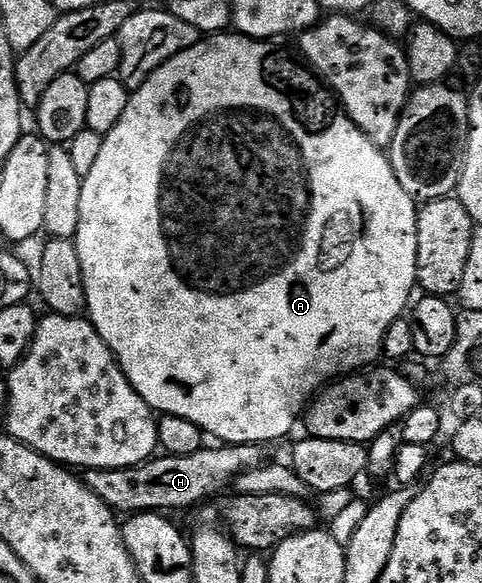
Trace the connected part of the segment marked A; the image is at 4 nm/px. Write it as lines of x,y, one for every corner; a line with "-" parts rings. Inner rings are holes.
222,34
222,35
220,35
220,36
211,36
211,37
208,37
208,38
205,38
205,39
202,39
202,40
201,40
201,41
200,41
200,42
198,42
198,43
197,43
197,44
196,44
196,45
195,45
195,46
191,46
191,47
190,47
190,48
188,48
188,49
187,49
187,50
183,50
183,51
182,51
182,52
180,52
180,54
178,54
178,56
176,56
176,57
175,57
175,58
171,58
171,59
170,59
170,60
169,60
169,61
168,61
168,62
167,62
167,63
166,63
166,64
164,64
164,65
163,65
163,66
159,66
159,70
155,70
155,71
154,71
154,72
152,72
152,73
151,73
151,75
149,75
149,77
148,77
148,78
147,78
147,82
143,82
143,86
142,86
142,87
141,87
141,88
138,88
138,89
136,89
136,91
134,91
134,92
133,92
133,93
132,93
132,95
130,95
130,97
129,97
129,105
128,105
128,106
127,106
127,110
123,110
123,118
119,118
119,122
118,122
118,123
117,123
117,125
115,125
115,126
114,126
114,128
112,128
112,130
111,130
111,131
110,131
110,132
107,132
107,133
104,133
104,137
105,137
105,141
104,141
104,142
103,142
103,151
102,151
102,152
101,152
101,153
99,153
99,158
98,158
98,159
97,159
97,161
96,161
96,162
95,162
95,167
93,167
93,169
92,169
92,170
91,170
91,174
87,174
87,175
86,175
86,176
84,176
84,177
83,177
83,179
82,179
82,182
81,182
81,185
82,185
82,186
83,186
83,198
79,198
79,230
78,230
78,231
77,231
77,235
76,235
76,237
75,237
75,243
76,243
76,245
77,245
77,249
78,249
78,250
79,250
79,262
80,262
80,263
81,263
81,265
82,265
82,266
83,266
83,286
84,286
84,287
85,287
85,293
86,293
86,294
87,294
87,302
86,302
86,303
85,303
85,307
86,307
86,309
87,309
87,319
88,319
88,321
89,321
89,323
91,323
91,324
93,324
93,325
94,325
94,326
95,326
95,330
96,330
96,331
97,331
97,333
98,333
98,334
99,334
99,338
103,338
103,342
107,342
107,346
108,346
108,347
109,347
109,348
110,348
110,350
111,350
111,351
113,351
113,357
114,357
114,358
115,358
115,359
117,359
117,361
118,361
118,362
119,362
119,366
120,366
120,367
121,367
121,369
122,369
122,370
123,370
123,374
124,374
124,375
125,375
125,376
126,376
126,377
127,377
127,379
129,379
129,381
130,381
130,382
131,382
131,386
132,386
132,387
133,387
133,388
134,388
134,389
135,389
135,391
137,391
137,393
138,393
138,394
140,394
140,395
141,395
141,397
142,397
142,398
144,398
144,399
145,399
145,400
146,400
146,401
147,401
147,402
148,402
148,403
149,403
149,407
150,407
150,408
152,408
152,409
153,409
153,411
154,411
154,413
157,413
157,414
164,414
164,415
166,415
166,416
178,416
178,417
179,417
179,418
187,418
187,422
195,422
195,426
199,426
199,427
200,427
200,428
201,428
201,430
202,430
202,432
204,432
204,433
206,433
206,434
208,434
208,435
209,435
209,436
210,436
210,437
212,437
212,439
213,439
213,436
214,436
214,438
215,438
215,439
217,439
217,440
214,440
214,441
217,441
217,442
220,442
220,443
221,443
221,444
260,444
260,445
262,445
262,446
269,446
269,443
271,443
271,442
272,442
272,440
281,440
281,439
283,439
283,438
284,438
284,436
285,436
285,435
287,435
287,434
288,434
288,432
289,432
289,431
291,431
291,430
292,430
292,428
293,428
293,427
295,427
295,426
296,426
296,424
297,424
297,427
298,427
298,424
299,424
299,421
300,421
300,420
301,420
301,419
302,419
302,416
303,416
303,413
304,413
304,412
305,412
305,411
306,411
306,408
307,408
307,405
308,405
308,404
309,404
309,403
310,403
310,401
312,401
312,400
313,400
313,399
314,399
314,397
316,397
316,395
317,395
317,393
318,393
318,392
320,392
320,391
321,391
321,389
322,389
322,388
324,388
324,387
326,387
326,385
328,385
328,384
329,384
329,383
330,383
330,382
332,382
332,381
334,381
334,380
336,380
336,379
338,379
338,378
340,378
340,377
343,377
343,376
347,376
347,375
350,375
350,374
352,374
352,373
355,373
355,372
359,372
359,371
362,371
362,370
365,370
365,369
368,369
368,368
369,368
369,367
370,367
370,366
373,366
373,365
376,365
376,364
377,364
377,363
378,363
378,361
380,361
380,360
377,360
377,359
379,359
379,358
380,358
380,359
382,359
382,356
383,356
383,345
384,345
384,343
385,343
385,335
386,335
386,334
387,334
387,330
388,330
388,329
389,329
389,327
390,327
390,326
391,326
391,325
393,325
393,324
394,324
394,322
396,322
396,321
397,321
397,320
399,320
399,319
402,319
402,317
404,317
404,316
405,316
405,315
406,315
406,312
407,312
407,309
408,309
408,308
409,308
409,307
410,307
410,304
411,304
411,301
412,301
412,300
413,300
413,299
414,299
414,296
413,296
413,288
414,288
414,292
415,292
415,289
416,289
416,288
417,288
417,287
418,287
418,283
417,283
417,214
418,214
418,211
419,211
419,204
418,204
418,201
416,201
416,200
414,200
414,198
413,198
413,196
412,196
412,195
411,195
411,194
407,194
407,190
403,190
403,186
399,186
399,178
398,178
398,177
397,177
397,175
396,175
396,174
395,174
395,170
394,170
394,169
393,169
393,168
392,168
392,166
391,166
391,165
389,165
389,158
388,158
388,155
386,155
386,153
385,153
385,152
384,152
384,151
382,151
382,149
380,149
380,148
378,148
378,146
377,146
377,144
376,144
376,143
375,143
375,142
371,142
371,138
367,138
367,134
363,134
363,130
359,130
359,126
355,126
355,122
354,122
354,121
353,121
353,120
352,120
352,119
351,119
351,117
349,117
349,116
348,116
348,115
347,115
347,113
345,113
345,110
344,110
344,108
342,108
342,107
341,107
341,105
340,105
340,103
339,103
339,101
338,101
338,99
337,99
337,97
336,97
336,95
334,95
334,93
333,93
333,92
332,92
332,91
330,91
330,89
329,89
329,88
328,88
328,87
326,87
326,85
325,85
325,84
324,84
324,83
322,83
322,81
321,81
321,80
320,80
320,79
319,79
319,77
318,77
318,75
317,75
317,73
316,73
316,72
314,72
314,71
312,71
312,70
310,70
310,69
309,69
309,68
308,68
308,67
306,67
306,65
305,65
305,64
304,64
304,63
302,63
302,61
301,61
301,60
300,60
300,59
297,59
297,60
298,60
298,61
297,61
297,60
292,60
292,58
291,58
291,57
289,57
289,56
284,56
284,54
283,54
283,53
281,53
281,52
280,52
280,50
279,50
279,49
277,49
277,48
273,48
273,47
277,47
277,46
274,46
274,45
273,45
273,44
272,44
272,43
269,43
269,42
266,42
266,41
264,41
264,40
252,40
252,38
251,38
251,37
249,37
249,36
243,36
243,35
240,35
240,34

